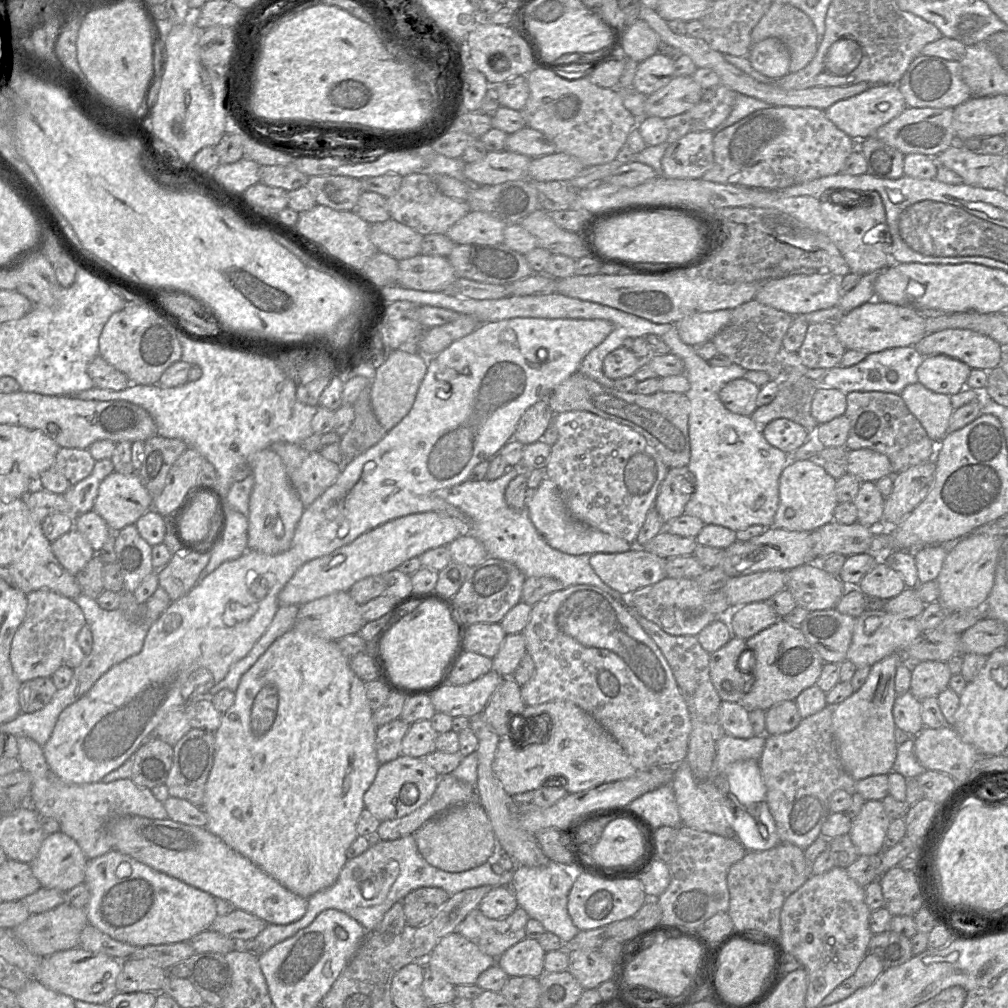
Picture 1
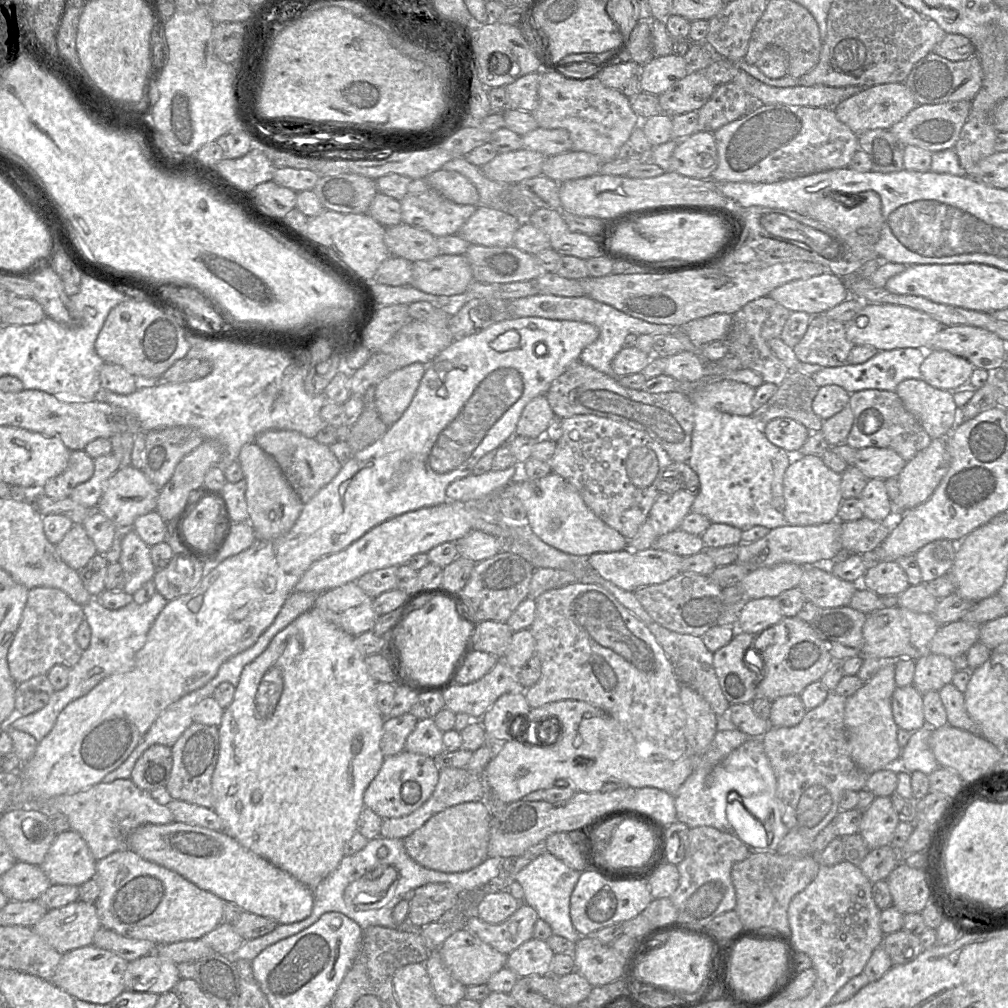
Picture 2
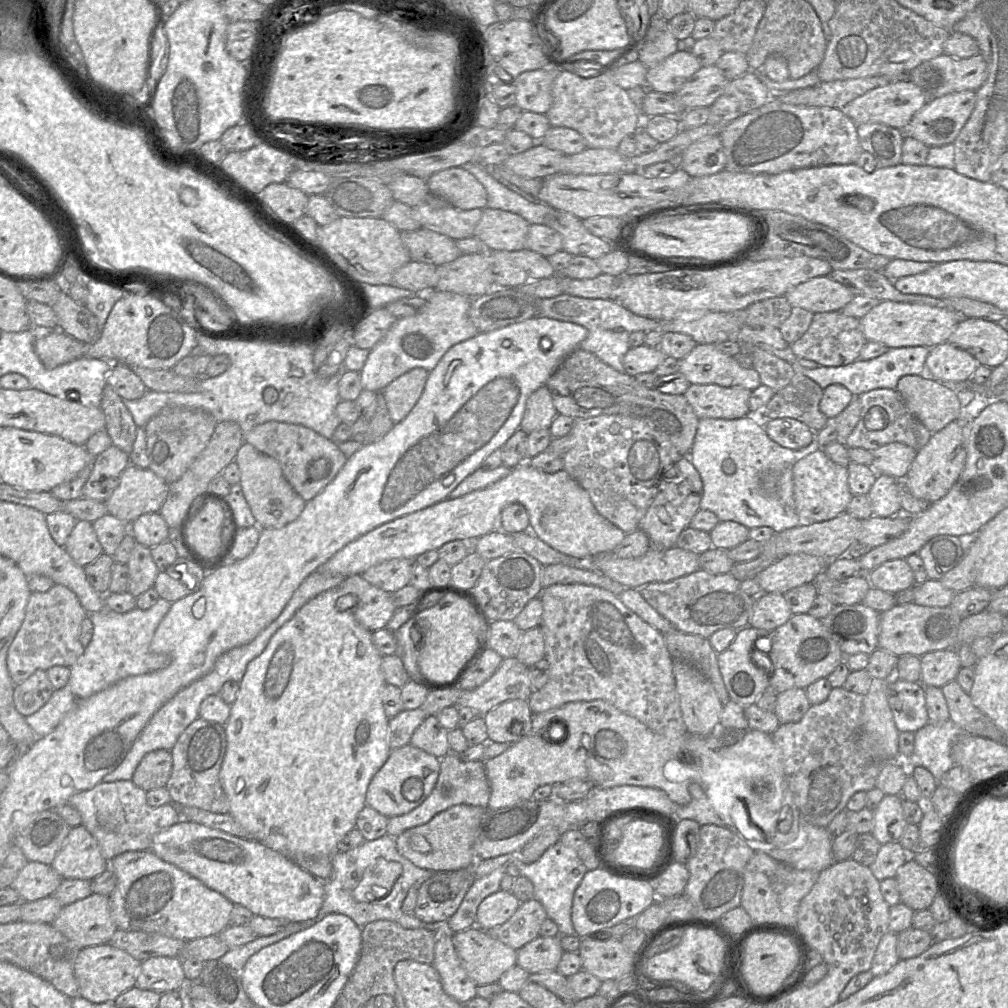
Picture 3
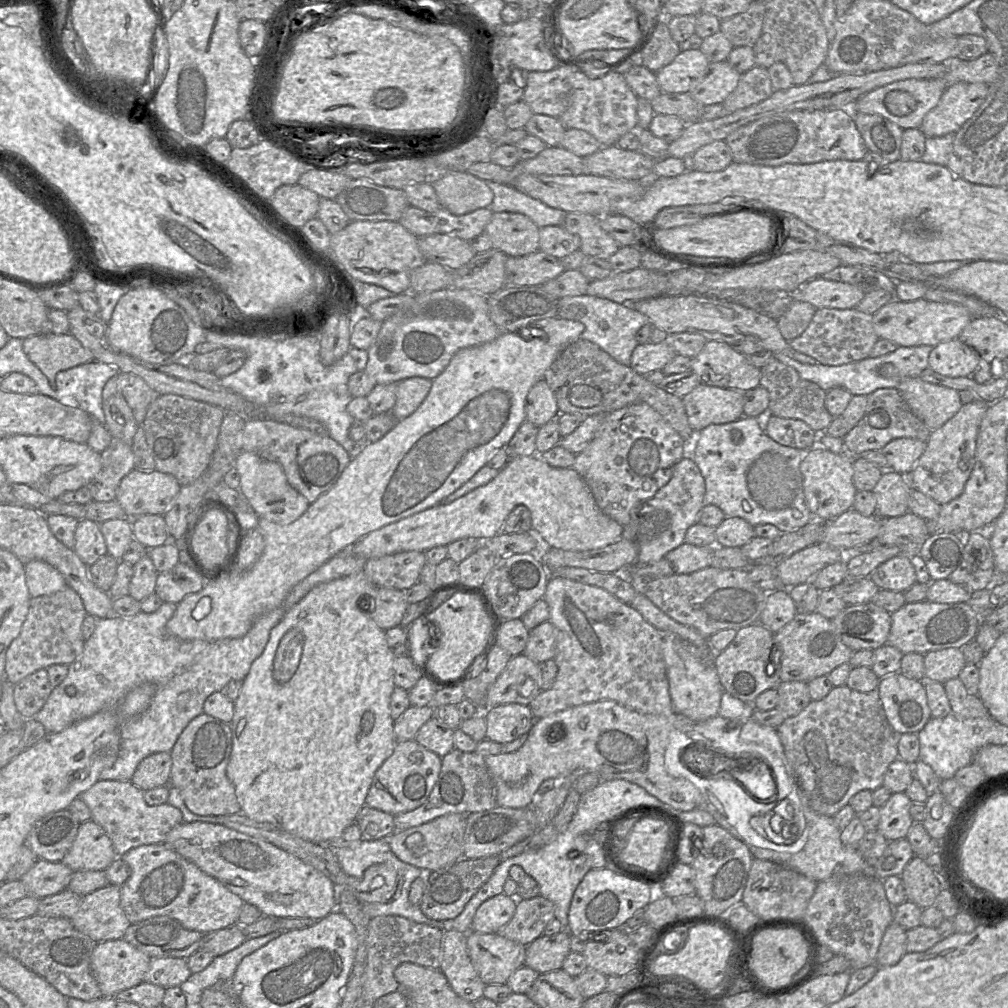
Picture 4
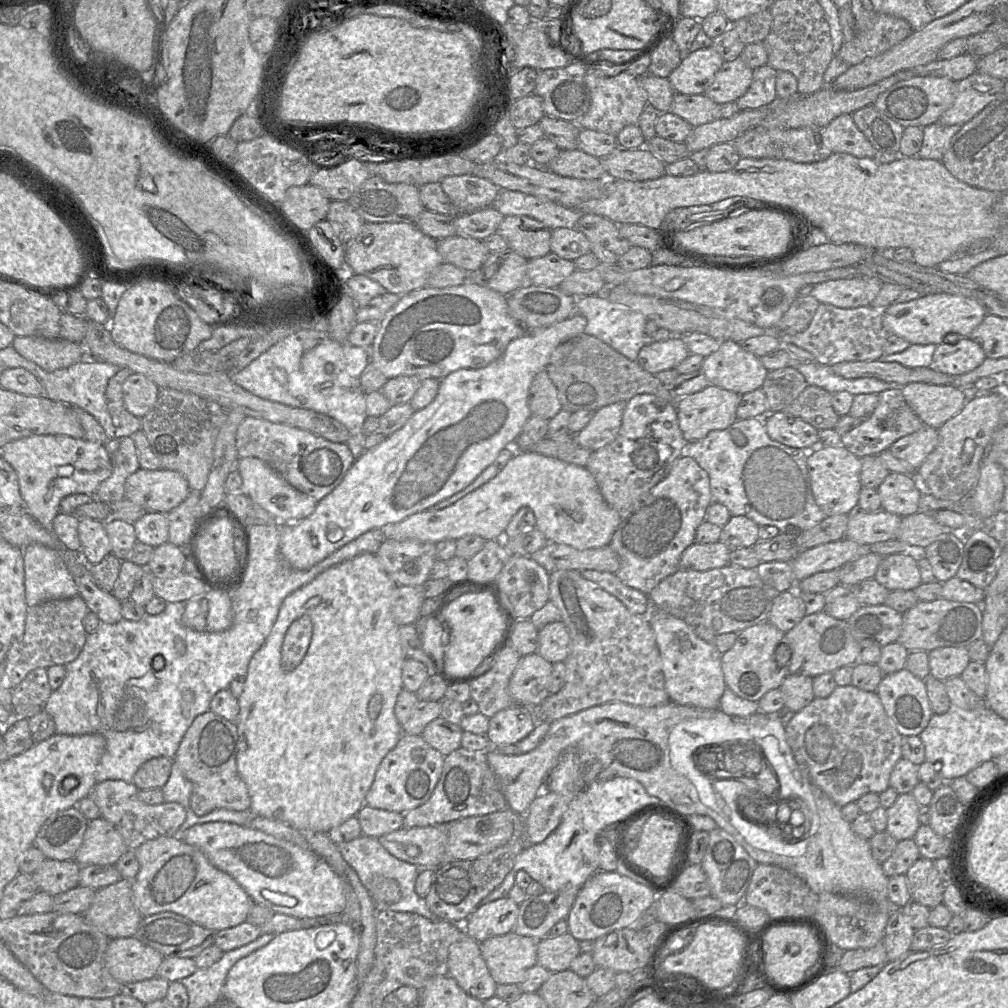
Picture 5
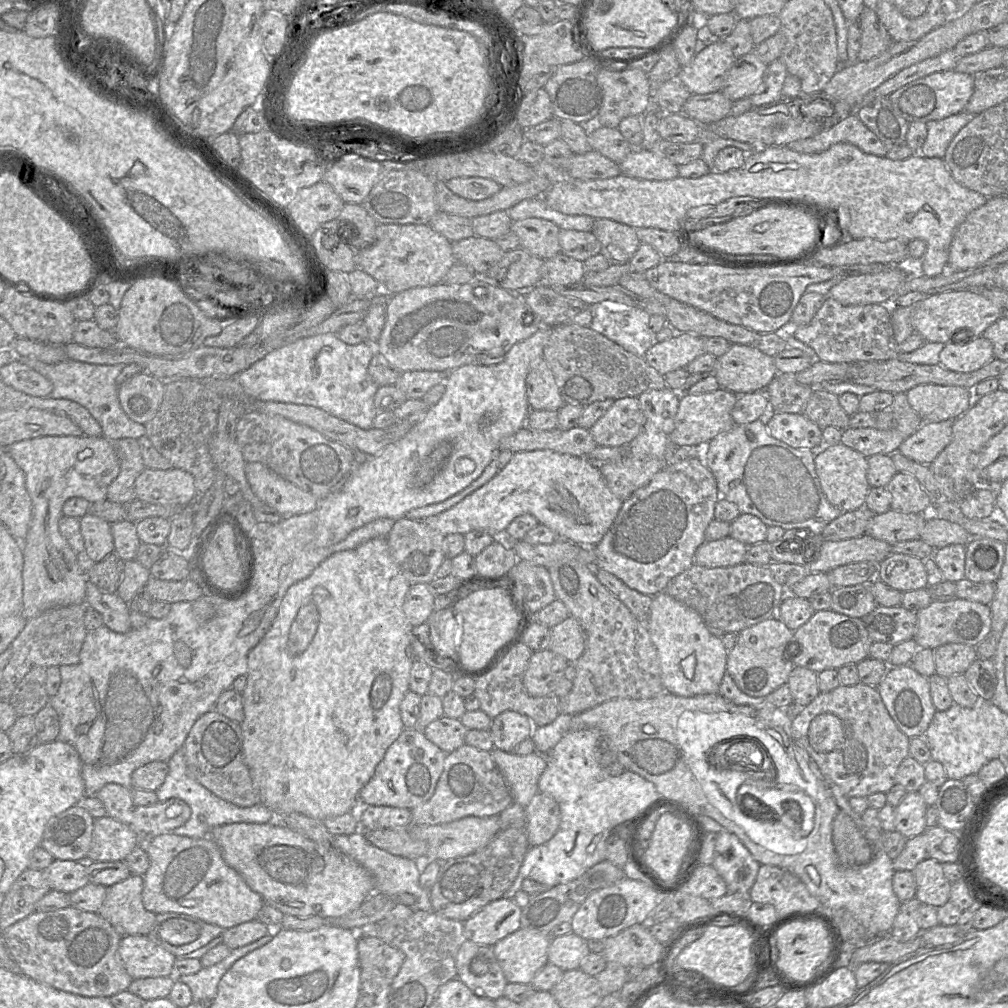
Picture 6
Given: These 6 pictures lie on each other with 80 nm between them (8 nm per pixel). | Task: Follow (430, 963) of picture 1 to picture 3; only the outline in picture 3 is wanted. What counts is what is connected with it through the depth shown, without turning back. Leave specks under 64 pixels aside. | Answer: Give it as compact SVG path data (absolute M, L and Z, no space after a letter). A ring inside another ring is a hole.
M477 926L454 933L452 941L467 975L477 985L498 982L505 971L517 965L517 950L492 938L486 931Z

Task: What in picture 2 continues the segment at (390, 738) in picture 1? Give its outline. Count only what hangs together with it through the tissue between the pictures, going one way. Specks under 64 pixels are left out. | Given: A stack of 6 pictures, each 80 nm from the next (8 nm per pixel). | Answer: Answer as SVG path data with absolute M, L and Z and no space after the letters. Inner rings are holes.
M411 713L385 718L380 740L380 748L385 758L405 750L406 739L417 722L418 719Z

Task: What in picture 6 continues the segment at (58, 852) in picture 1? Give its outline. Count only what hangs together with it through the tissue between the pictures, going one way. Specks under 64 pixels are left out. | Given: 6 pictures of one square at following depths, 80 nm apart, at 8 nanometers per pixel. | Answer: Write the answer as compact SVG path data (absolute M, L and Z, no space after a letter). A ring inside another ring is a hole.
M104 816L94 821L87 862L123 861L140 845L138 835L126 824Z

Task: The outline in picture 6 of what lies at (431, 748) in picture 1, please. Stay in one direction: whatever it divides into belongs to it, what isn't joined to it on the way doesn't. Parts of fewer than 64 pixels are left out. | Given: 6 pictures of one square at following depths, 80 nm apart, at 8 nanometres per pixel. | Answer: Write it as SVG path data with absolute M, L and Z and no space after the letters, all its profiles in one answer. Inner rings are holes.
M442 716L422 731L428 740L449 754L465 744L468 730L459 719Z

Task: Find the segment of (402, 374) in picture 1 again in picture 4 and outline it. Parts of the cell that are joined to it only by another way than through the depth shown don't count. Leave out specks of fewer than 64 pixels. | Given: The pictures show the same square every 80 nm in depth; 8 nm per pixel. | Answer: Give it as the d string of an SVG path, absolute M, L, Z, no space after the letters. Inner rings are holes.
M410 377L397 383L396 402L392 414L397 421L411 415L424 401L432 387L433 379Z

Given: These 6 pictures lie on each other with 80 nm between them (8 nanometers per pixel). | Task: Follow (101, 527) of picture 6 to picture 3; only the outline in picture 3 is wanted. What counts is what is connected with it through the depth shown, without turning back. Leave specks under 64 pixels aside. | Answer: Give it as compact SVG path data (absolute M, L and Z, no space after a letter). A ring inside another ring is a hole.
M83 520L77 521L68 536L64 549L83 568L103 553L93 524Z

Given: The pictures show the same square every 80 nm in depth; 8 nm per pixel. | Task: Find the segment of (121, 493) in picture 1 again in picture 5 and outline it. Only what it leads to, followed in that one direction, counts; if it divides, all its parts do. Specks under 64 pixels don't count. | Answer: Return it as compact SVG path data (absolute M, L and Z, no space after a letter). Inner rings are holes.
M139 468L125 482L125 498L147 512L169 513L190 494L186 478L173 470Z

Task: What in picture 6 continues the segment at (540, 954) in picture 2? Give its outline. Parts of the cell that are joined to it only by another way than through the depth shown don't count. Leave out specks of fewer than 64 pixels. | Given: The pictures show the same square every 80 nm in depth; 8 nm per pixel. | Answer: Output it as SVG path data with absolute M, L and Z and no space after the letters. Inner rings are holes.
M570 932L552 937L548 948L548 963L563 971L579 969L581 961L590 953L588 940Z

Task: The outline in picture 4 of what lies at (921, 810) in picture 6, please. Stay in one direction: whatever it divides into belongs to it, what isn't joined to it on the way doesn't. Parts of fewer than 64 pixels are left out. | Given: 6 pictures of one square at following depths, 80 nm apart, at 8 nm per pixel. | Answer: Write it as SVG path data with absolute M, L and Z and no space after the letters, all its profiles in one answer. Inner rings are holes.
M894 793L880 808L877 831L888 841L906 838L914 821L910 816L912 801L905 793Z

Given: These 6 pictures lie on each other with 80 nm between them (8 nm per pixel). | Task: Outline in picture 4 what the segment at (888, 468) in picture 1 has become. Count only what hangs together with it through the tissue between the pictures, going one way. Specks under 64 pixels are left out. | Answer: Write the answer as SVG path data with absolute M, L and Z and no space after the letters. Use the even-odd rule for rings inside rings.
M898 438L890 441L881 452L888 460L892 471L909 476L924 453L927 442L913 438Z

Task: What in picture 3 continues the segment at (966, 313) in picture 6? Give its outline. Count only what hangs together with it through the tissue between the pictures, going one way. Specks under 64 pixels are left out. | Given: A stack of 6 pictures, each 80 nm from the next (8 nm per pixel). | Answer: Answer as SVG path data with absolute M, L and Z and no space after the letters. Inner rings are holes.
M881 301L860 319L867 342L879 342L888 348L924 346L931 349L947 342L958 323L957 314L950 308L893 301Z

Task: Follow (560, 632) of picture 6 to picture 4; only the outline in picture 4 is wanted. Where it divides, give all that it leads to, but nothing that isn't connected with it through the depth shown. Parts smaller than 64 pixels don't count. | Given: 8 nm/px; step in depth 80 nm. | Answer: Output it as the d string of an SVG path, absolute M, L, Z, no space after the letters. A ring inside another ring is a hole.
M550 621L529 630L523 654L536 663L554 659L556 654L556 628Z

